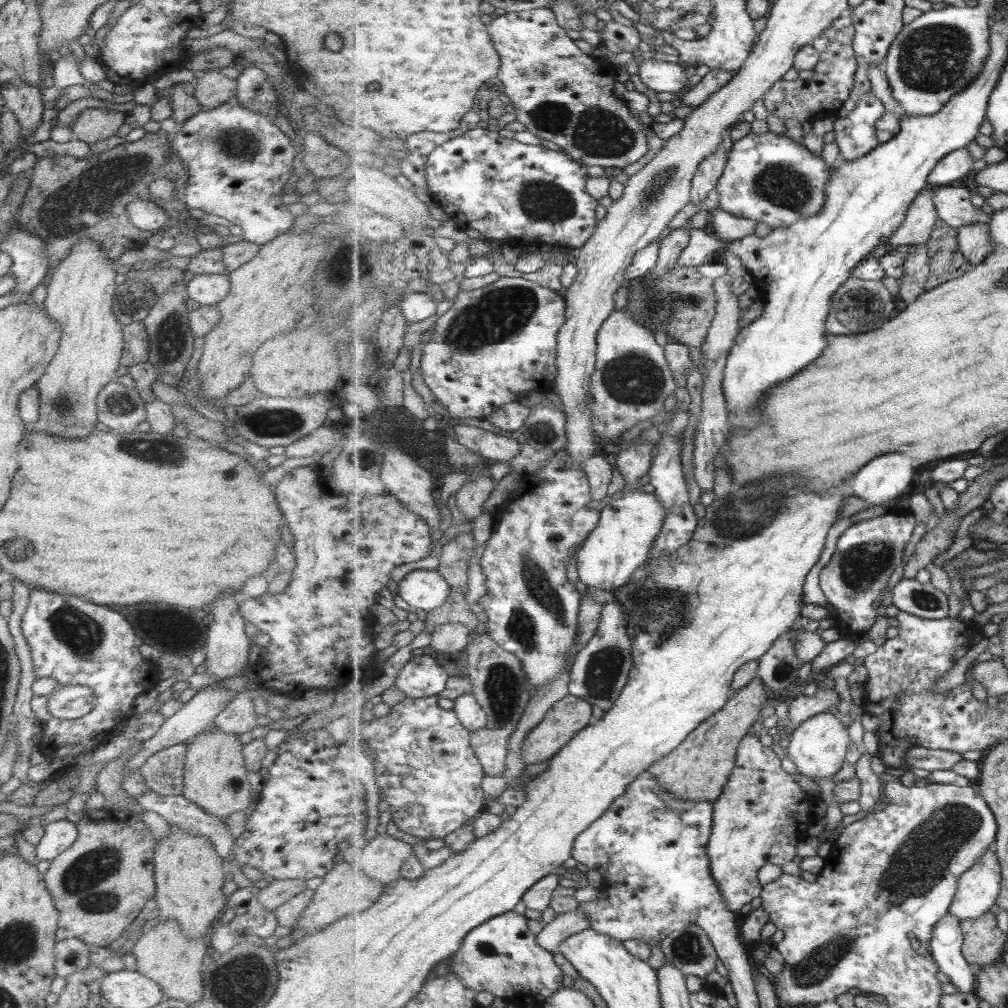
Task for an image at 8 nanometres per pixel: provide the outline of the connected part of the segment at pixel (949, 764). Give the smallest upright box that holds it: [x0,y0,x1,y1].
[907,747,963,772]

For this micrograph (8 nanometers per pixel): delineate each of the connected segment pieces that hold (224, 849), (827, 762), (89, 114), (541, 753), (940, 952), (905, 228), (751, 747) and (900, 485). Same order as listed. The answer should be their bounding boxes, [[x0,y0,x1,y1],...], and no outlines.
[[137,789,234,858],[787,712,851,778],[69,107,125,145],[523,696,593,764],[931,912,977,993],[889,189,940,248],[708,734,818,912],[850,456,915,505]]

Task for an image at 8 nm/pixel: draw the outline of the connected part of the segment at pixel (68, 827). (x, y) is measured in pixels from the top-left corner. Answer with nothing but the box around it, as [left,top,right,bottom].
[35,820,77,860]

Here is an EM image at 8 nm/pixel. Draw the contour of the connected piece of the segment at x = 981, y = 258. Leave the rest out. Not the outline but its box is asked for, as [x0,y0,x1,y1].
[959,224,996,266]

